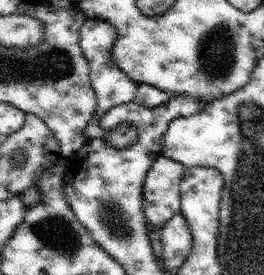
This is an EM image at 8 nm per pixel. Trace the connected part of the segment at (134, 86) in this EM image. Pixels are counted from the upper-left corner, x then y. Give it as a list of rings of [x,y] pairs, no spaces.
[[[87,18],[79,30],[79,45],[85,59],[88,61],[89,79],[93,91],[96,93],[97,111],[93,119],[84,129],[87,139],[95,139],[101,135],[99,122],[111,108],[134,101],[139,84],[135,83],[124,71],[121,71],[112,60],[112,49],[116,44],[117,30],[114,24],[108,21]]]

